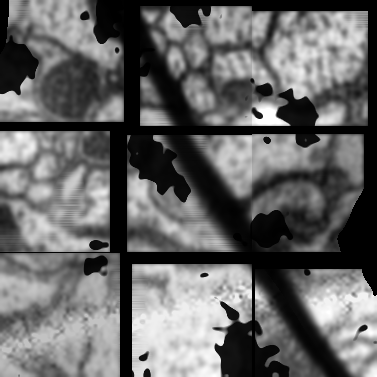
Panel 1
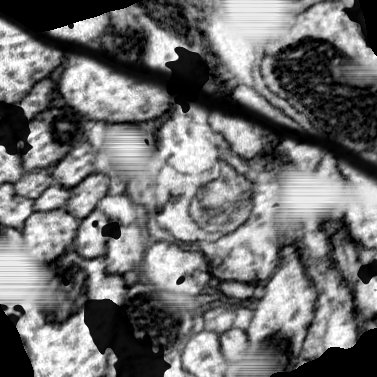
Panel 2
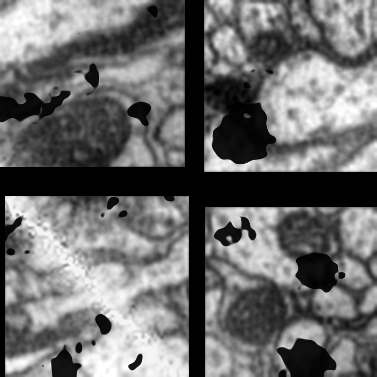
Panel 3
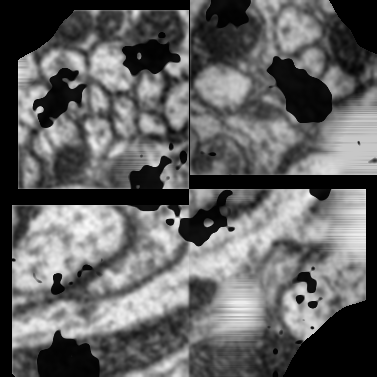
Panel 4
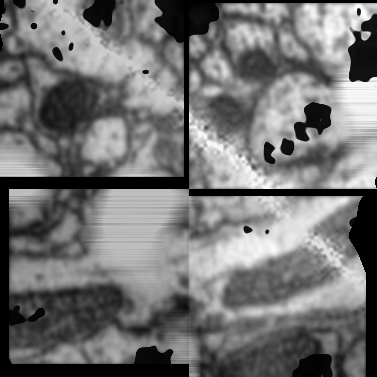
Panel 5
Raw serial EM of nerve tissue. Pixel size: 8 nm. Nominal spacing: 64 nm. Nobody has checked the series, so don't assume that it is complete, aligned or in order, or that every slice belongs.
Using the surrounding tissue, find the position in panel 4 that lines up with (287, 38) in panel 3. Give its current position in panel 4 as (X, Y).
(51, 170)

